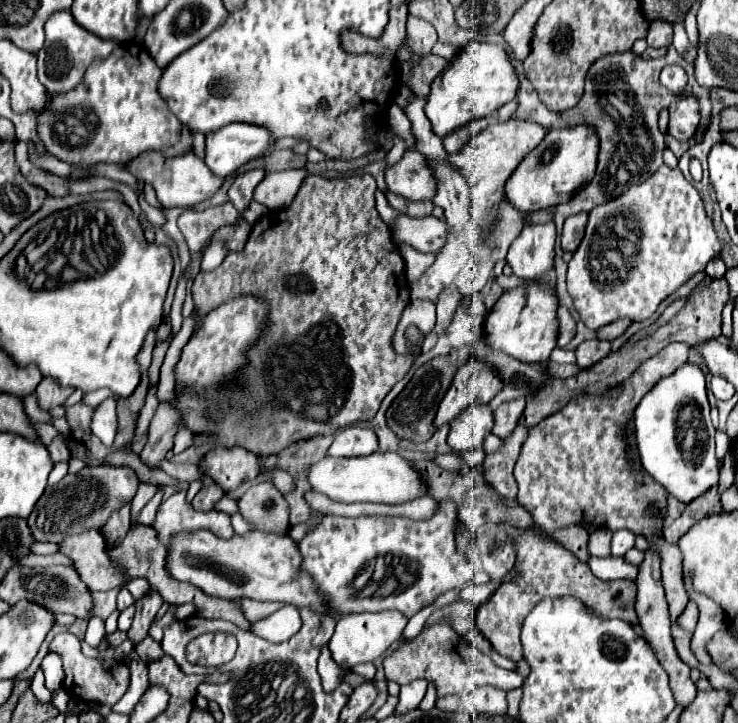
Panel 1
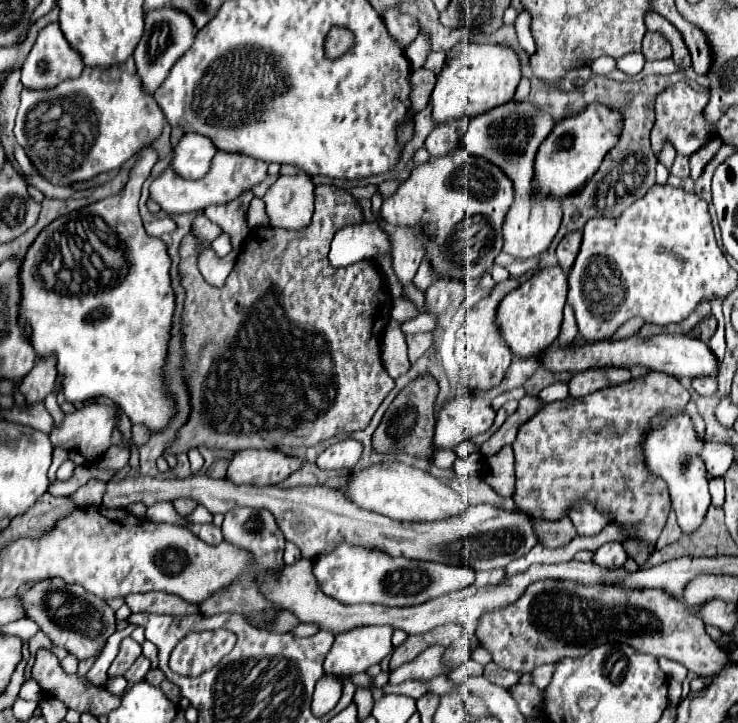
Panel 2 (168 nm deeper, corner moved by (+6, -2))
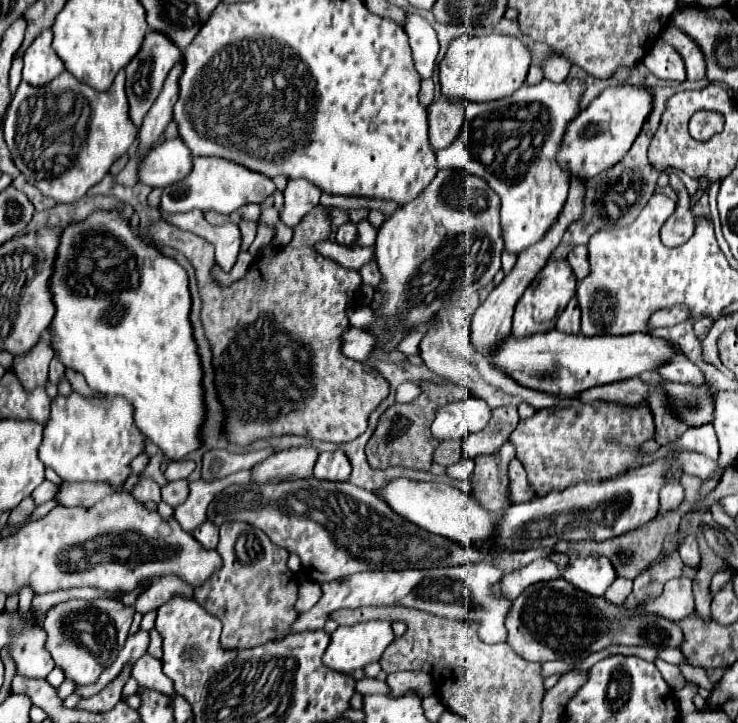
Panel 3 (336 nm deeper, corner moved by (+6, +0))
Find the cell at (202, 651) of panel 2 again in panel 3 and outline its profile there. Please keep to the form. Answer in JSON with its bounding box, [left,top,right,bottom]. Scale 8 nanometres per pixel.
[195,521,297,649]

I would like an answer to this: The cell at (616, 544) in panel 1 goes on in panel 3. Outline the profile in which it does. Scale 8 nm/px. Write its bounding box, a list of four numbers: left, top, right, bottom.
[563,555,617,597]

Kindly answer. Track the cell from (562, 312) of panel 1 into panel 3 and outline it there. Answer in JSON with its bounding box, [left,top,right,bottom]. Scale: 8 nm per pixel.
[557,299,579,333]

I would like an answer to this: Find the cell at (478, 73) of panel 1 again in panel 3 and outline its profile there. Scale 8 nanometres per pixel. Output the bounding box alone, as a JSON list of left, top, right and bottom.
[439,33,531,103]

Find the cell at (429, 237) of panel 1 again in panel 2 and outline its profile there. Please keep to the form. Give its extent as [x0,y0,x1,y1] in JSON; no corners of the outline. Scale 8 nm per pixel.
[329,223,391,267]

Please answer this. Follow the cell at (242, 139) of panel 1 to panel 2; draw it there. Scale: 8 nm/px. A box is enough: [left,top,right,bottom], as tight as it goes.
[169,133,217,179]

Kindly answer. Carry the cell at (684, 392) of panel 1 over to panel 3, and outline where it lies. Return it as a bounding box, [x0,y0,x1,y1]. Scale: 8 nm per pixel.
[679,535,701,567]

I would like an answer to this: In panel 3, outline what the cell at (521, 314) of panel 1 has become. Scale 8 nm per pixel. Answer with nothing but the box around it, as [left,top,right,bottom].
[511,259,577,339]

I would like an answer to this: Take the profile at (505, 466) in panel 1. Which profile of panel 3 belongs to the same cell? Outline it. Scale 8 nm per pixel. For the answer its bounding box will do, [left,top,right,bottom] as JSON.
[507,457,533,503]

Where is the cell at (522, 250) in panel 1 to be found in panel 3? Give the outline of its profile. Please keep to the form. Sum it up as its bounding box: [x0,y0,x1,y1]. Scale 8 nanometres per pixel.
[437,79,583,253]

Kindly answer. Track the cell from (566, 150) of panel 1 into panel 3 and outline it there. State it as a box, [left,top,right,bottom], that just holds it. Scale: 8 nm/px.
[557,87,653,181]

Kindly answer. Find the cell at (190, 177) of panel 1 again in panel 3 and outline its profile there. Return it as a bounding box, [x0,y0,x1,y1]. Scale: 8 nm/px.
[161,157,275,213]

